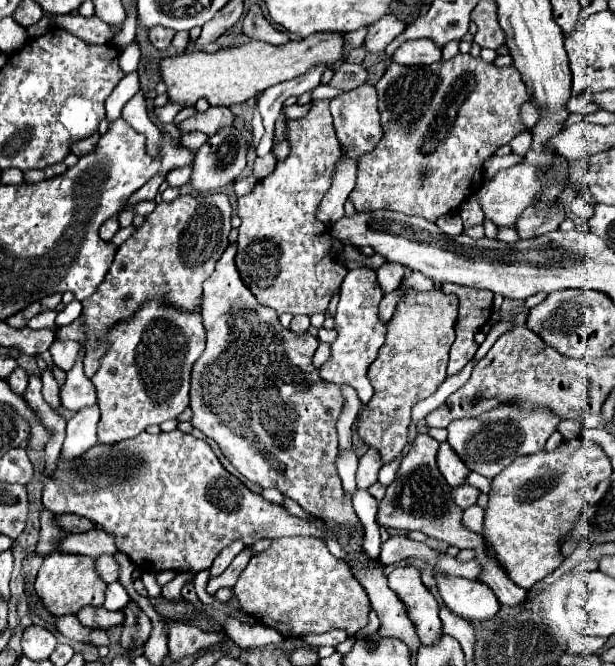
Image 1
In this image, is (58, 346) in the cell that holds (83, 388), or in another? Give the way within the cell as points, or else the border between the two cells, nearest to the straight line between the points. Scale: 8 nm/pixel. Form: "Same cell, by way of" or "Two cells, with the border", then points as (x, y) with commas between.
Two cells, with the border (67, 372), (71, 371), (71, 369), (74, 369), (75, 363), (79, 358), (81, 347)

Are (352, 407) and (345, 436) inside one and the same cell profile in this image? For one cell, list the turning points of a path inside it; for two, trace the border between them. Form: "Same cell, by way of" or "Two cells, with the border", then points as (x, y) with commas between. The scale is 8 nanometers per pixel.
Same cell, by way of (347, 422)

